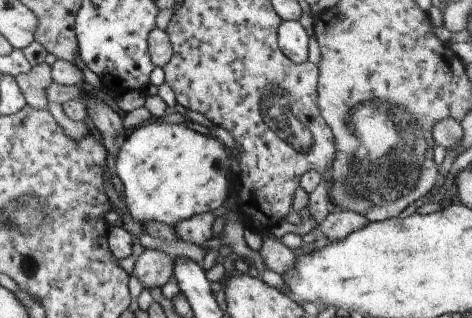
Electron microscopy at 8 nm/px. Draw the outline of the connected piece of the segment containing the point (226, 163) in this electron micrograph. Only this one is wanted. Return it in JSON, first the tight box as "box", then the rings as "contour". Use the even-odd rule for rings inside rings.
{"box":[110,119,234,227],"contour":[[[151,119],[127,132],[119,152],[110,162],[110,173],[133,220],[141,224],[157,222],[173,227],[179,221],[193,215],[213,212],[228,199],[226,194],[229,176],[234,171],[229,159],[230,154],[233,156],[233,151],[231,152],[219,139],[193,131],[185,123],[166,124]]]}

